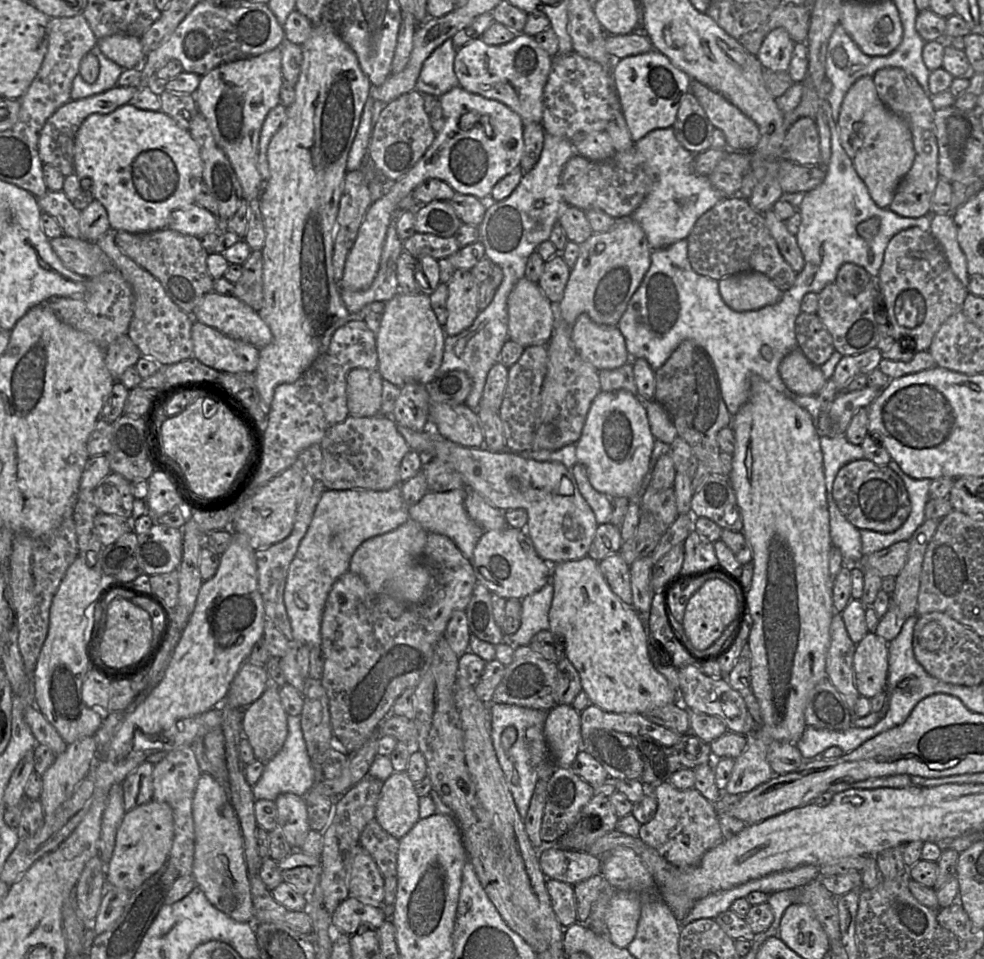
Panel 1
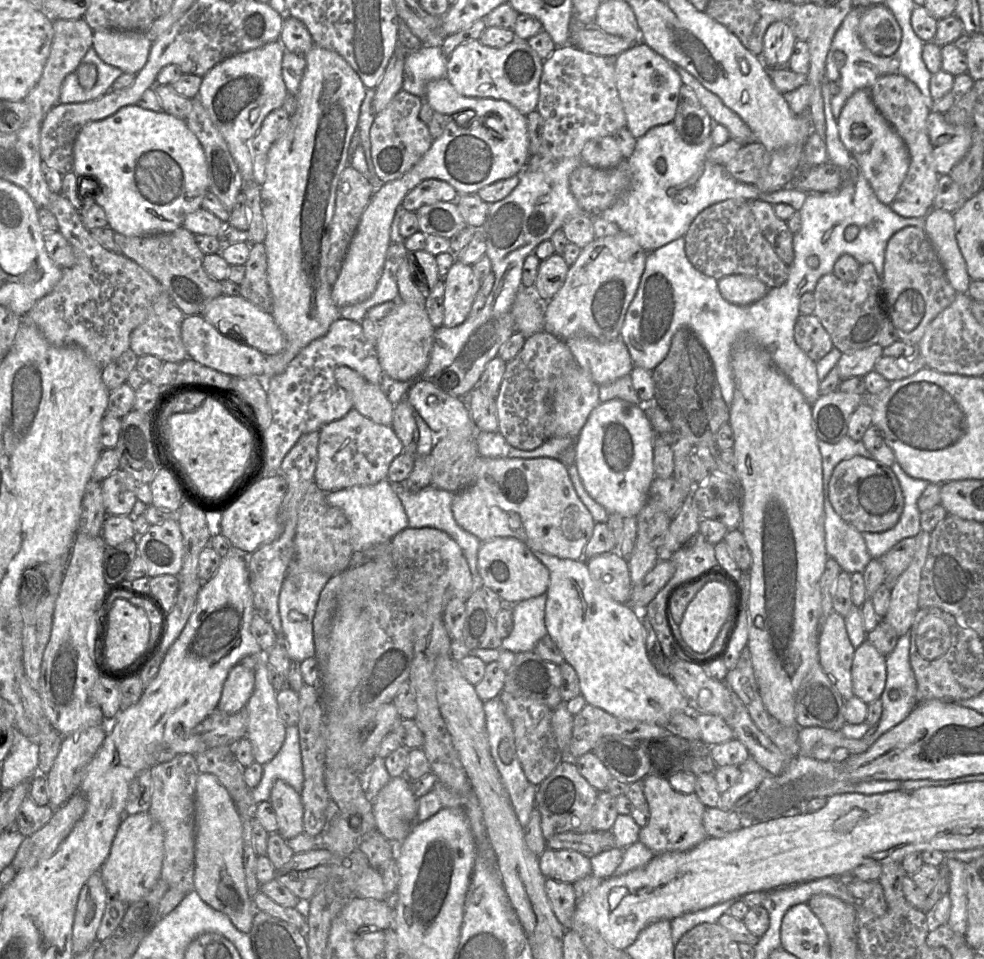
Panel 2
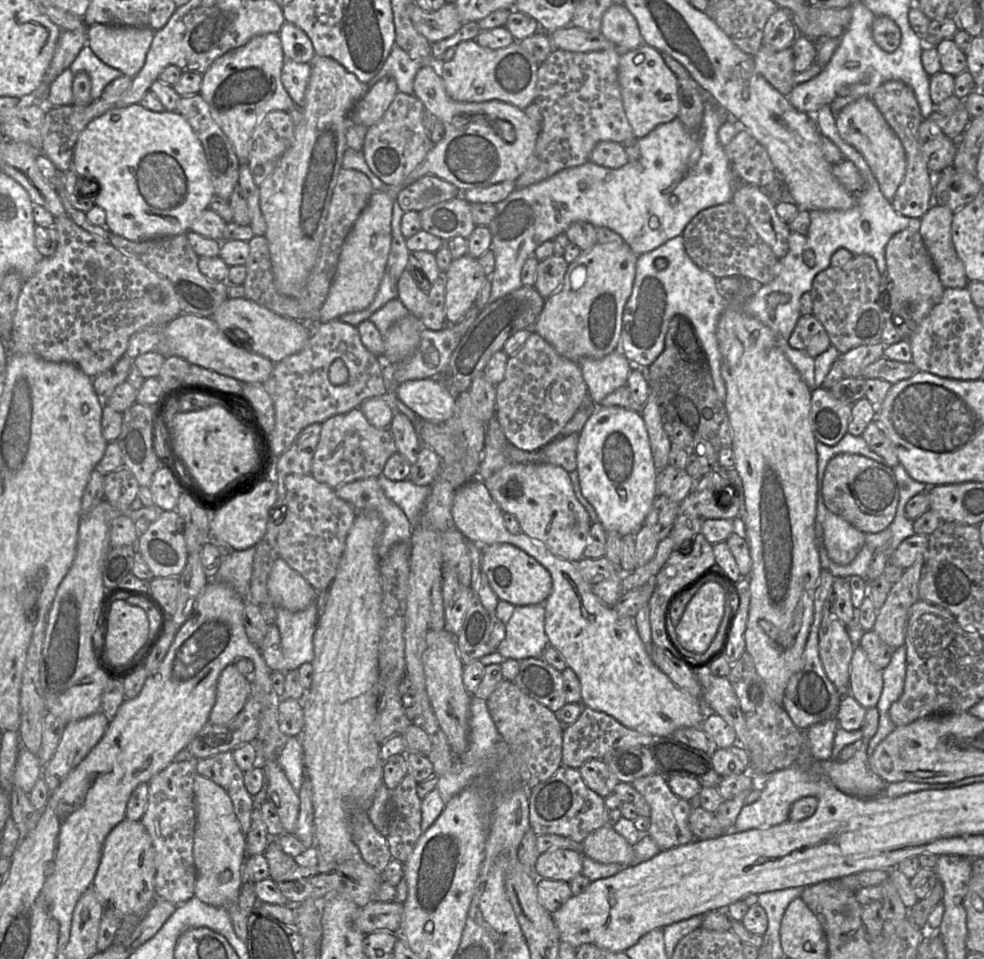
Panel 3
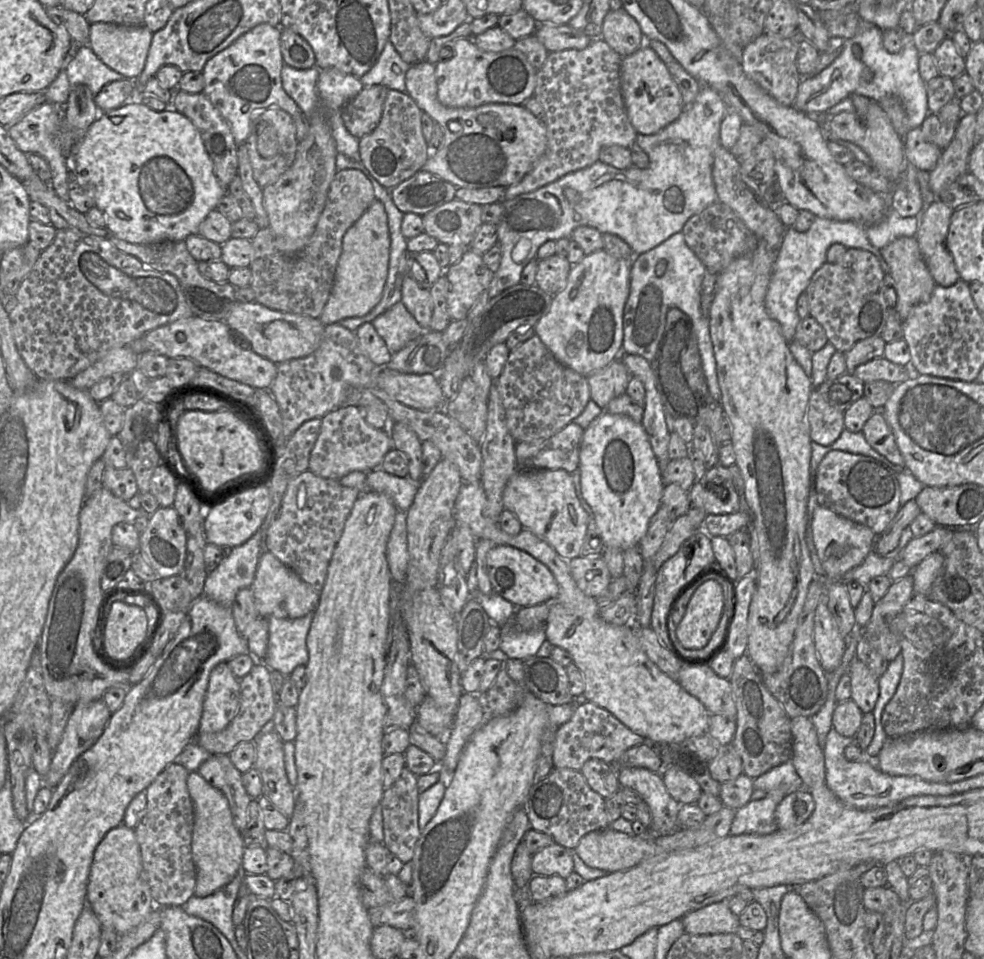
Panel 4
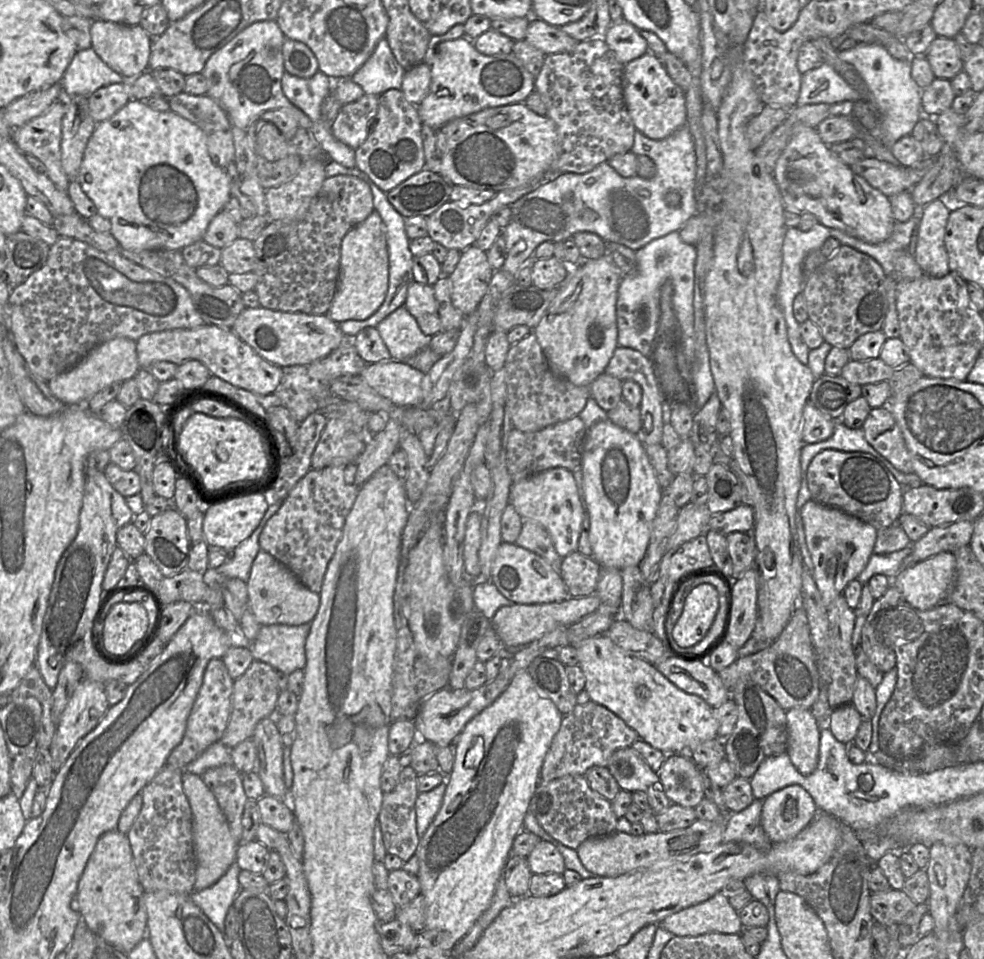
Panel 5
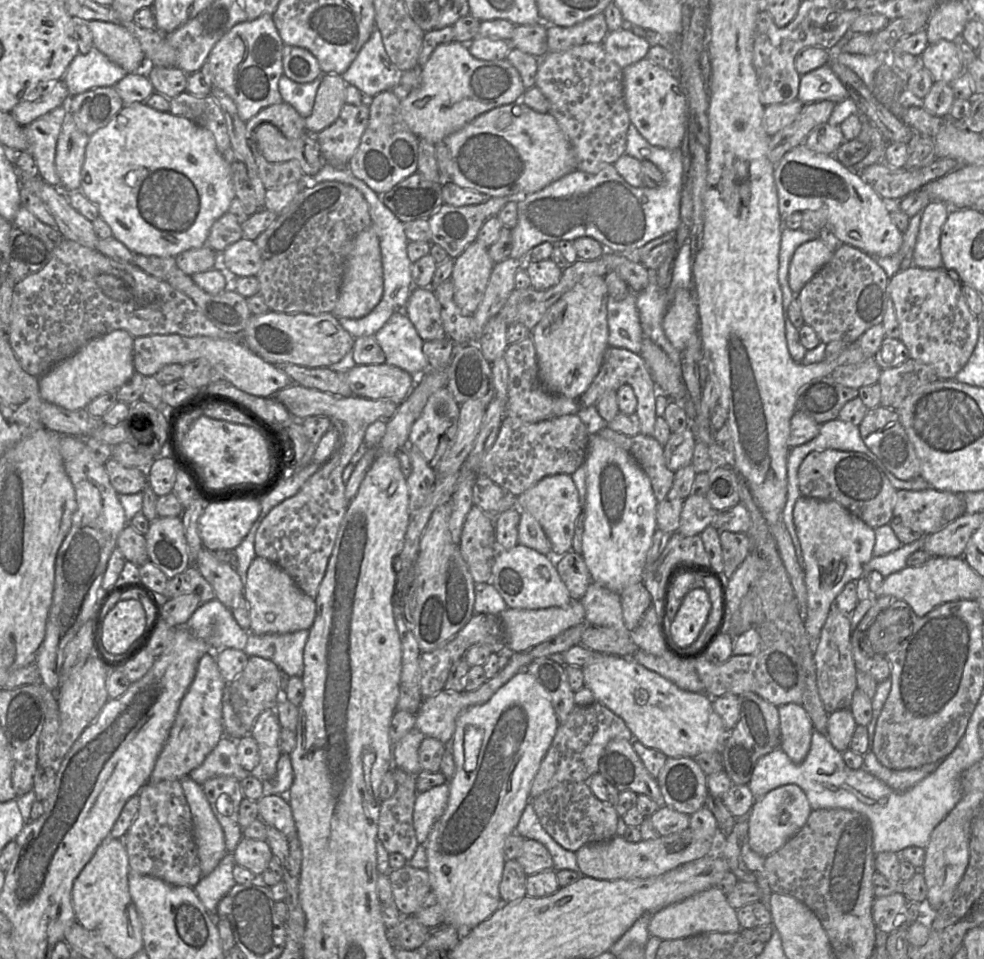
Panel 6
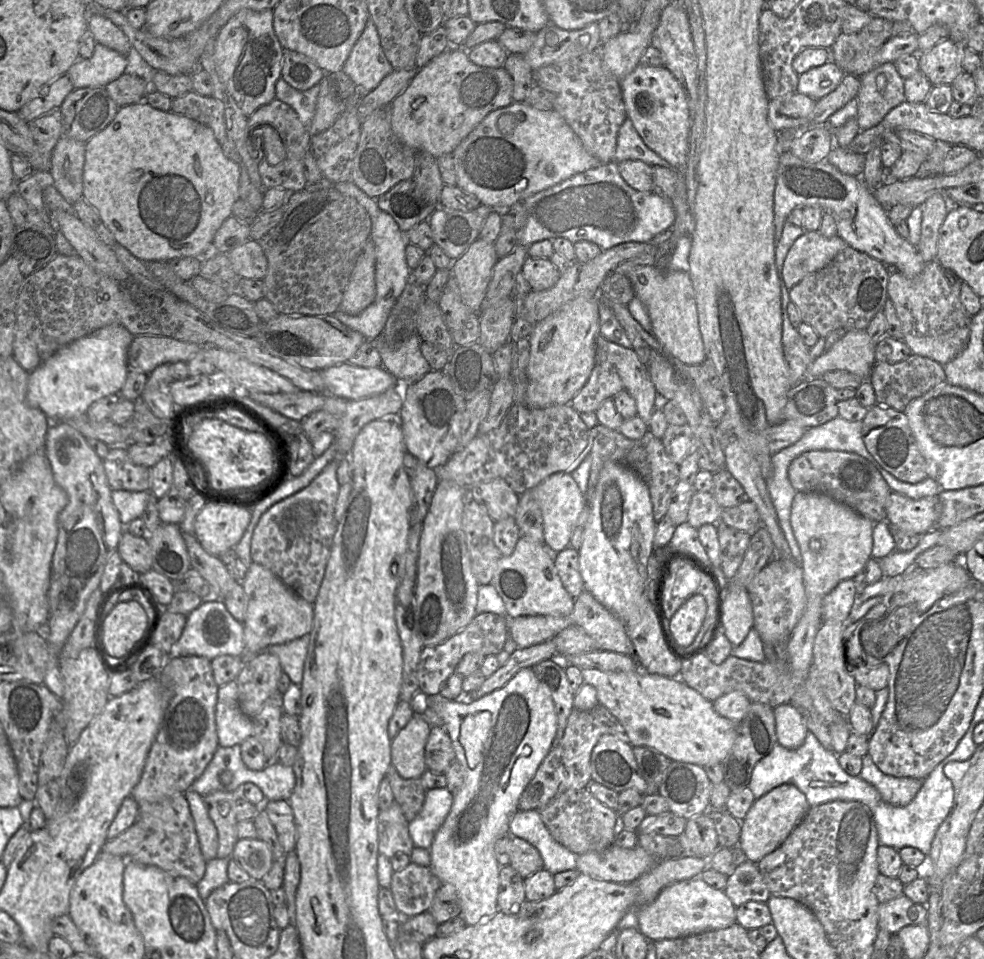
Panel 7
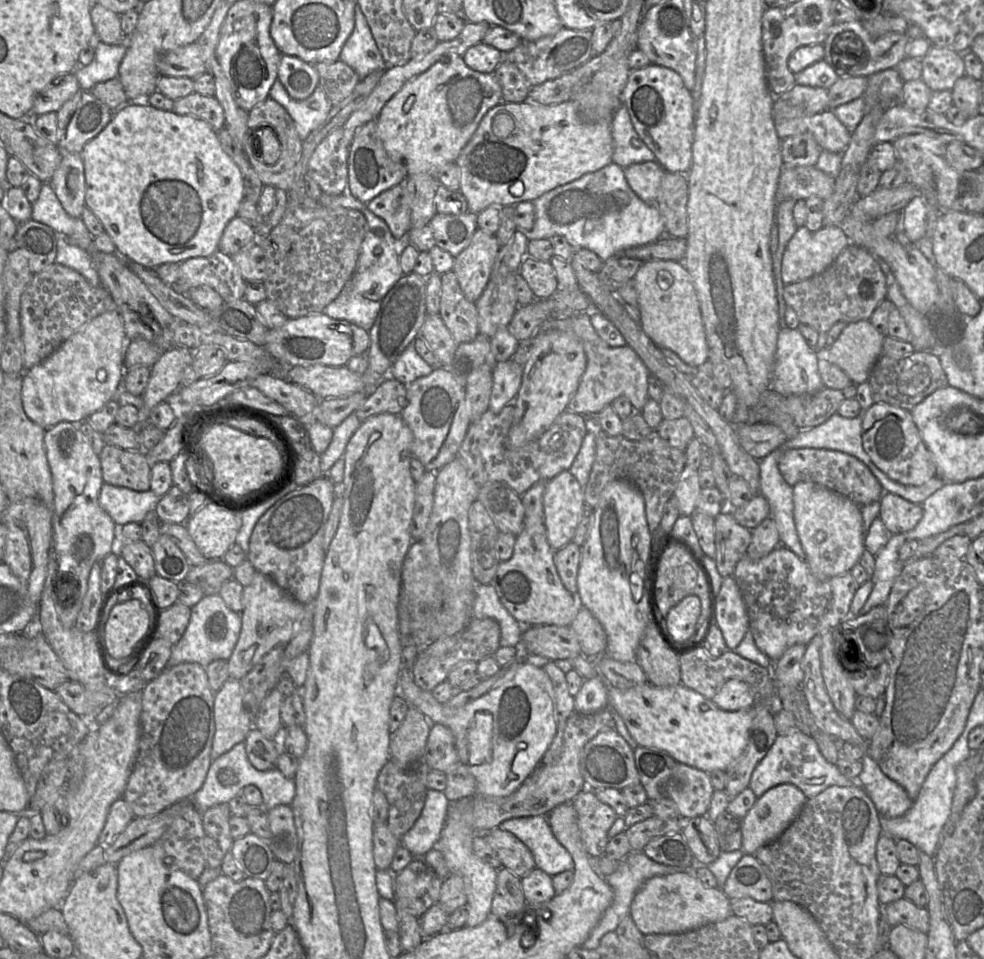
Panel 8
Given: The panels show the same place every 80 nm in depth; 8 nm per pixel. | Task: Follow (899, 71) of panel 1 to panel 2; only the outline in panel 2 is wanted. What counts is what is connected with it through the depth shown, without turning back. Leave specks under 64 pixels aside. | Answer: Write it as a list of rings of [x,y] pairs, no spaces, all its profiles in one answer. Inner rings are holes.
[[[888,74],[879,77],[870,88],[870,93],[875,106],[900,135],[909,153],[907,174],[890,207],[903,217],[925,217],[933,208],[939,177],[927,132],[927,117],[931,110],[916,84],[903,75]]]

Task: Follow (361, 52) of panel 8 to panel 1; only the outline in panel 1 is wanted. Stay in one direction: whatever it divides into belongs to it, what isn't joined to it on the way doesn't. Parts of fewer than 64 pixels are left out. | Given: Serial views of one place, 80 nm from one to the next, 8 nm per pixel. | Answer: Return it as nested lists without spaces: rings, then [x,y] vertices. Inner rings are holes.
[[[451,39],[445,40],[438,46],[424,61],[415,90],[439,98],[459,86],[454,72],[456,51]]]

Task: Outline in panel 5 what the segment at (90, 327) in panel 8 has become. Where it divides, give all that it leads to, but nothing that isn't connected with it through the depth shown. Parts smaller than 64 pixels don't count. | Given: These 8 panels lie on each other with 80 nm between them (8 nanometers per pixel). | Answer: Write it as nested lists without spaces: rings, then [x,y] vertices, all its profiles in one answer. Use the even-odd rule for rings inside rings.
[[[117,337],[95,347],[74,367],[50,379],[48,386],[51,393],[66,406],[84,404],[110,384],[134,378],[139,369],[136,341]]]

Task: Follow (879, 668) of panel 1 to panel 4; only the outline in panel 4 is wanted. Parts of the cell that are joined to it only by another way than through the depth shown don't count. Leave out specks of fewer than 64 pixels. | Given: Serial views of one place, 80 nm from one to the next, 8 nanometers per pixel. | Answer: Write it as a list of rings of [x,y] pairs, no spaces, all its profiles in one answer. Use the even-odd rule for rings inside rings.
[[[857,658],[852,661],[849,674],[851,699],[863,714],[872,712],[879,697],[879,679]]]

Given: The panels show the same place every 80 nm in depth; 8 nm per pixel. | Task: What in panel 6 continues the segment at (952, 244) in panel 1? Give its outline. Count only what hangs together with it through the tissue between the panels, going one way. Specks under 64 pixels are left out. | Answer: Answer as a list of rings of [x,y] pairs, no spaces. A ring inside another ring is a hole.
[[[931,201],[922,210],[913,252],[913,266],[927,269],[942,267],[940,234],[947,216],[948,205],[942,201]]]

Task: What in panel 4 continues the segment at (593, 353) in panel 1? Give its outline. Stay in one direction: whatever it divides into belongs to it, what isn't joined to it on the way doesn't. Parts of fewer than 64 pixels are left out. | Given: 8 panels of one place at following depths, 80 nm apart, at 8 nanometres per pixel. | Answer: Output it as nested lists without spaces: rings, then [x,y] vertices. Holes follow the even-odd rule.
[[[620,358],[608,366],[586,377],[590,388],[590,397],[601,408],[607,408],[609,402],[626,393],[632,375]]]

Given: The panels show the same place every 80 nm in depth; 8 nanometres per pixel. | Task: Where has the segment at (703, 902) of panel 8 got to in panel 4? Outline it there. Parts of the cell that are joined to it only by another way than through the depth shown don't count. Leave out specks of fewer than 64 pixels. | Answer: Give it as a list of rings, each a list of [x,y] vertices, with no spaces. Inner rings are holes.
[[[725,899],[686,914],[681,919],[684,926],[684,934],[737,934],[740,926],[739,920],[729,909],[727,901],[728,899]]]

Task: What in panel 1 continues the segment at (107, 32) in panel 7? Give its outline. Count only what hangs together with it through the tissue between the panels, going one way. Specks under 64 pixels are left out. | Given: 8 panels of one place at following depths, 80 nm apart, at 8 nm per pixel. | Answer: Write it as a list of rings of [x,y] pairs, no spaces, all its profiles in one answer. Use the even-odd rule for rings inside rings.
[[[115,34],[99,38],[96,45],[107,58],[124,69],[141,68],[146,59],[140,37]]]

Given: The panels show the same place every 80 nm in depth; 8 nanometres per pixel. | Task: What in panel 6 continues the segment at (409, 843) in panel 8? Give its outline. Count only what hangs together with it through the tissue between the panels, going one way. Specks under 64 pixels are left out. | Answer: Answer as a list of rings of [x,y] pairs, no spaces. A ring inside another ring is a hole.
[[[448,783],[418,793],[413,811],[413,825],[419,844],[424,844],[428,839],[434,824],[444,814],[448,799]]]

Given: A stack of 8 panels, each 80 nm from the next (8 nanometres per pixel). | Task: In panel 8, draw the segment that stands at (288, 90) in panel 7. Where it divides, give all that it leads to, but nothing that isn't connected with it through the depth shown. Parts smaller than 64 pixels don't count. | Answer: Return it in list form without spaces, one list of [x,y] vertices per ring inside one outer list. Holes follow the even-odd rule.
[[[276,79],[269,91],[269,98],[287,110],[302,142],[326,119],[333,107],[320,84],[308,98],[295,100],[288,94],[283,84]]]

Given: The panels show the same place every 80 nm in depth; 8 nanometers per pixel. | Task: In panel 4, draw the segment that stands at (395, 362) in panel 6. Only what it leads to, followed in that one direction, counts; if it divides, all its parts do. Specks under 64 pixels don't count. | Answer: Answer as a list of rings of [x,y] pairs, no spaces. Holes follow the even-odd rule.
[[[401,301],[371,323],[385,341],[391,355],[403,349],[424,332]]]

